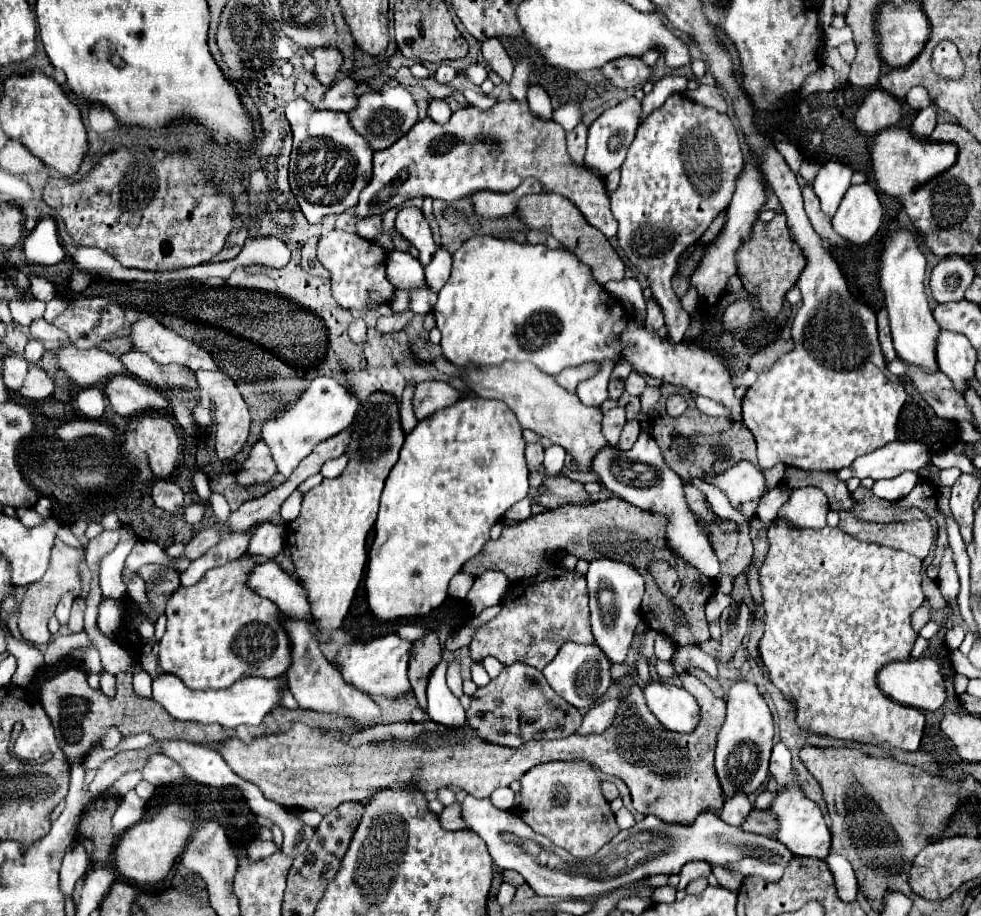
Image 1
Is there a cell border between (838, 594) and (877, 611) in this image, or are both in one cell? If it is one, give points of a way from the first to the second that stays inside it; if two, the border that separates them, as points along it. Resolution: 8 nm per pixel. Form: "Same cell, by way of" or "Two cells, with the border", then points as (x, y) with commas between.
Same cell, by way of (857, 607)

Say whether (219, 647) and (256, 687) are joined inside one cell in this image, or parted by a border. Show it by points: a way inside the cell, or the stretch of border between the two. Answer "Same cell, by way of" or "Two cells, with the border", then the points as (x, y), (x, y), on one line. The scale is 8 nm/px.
Two cells, with the border (163, 673), (178, 676), (189, 688), (195, 690), (229, 688), (237, 680), (249, 676), (273, 679), (285, 675)

